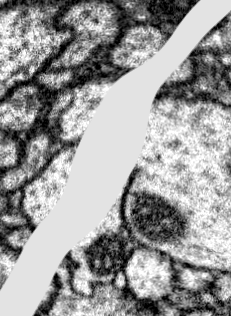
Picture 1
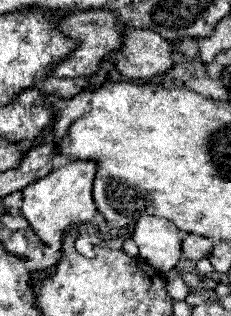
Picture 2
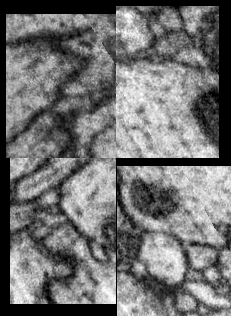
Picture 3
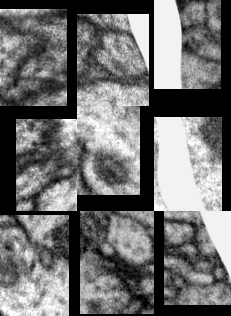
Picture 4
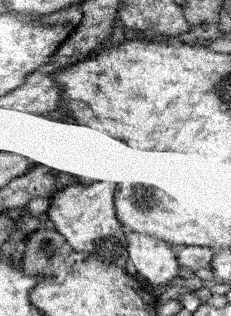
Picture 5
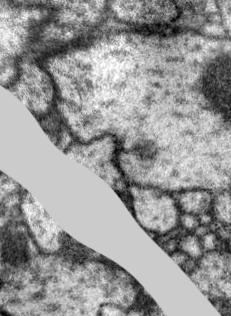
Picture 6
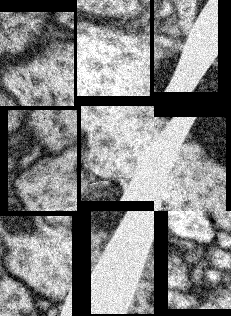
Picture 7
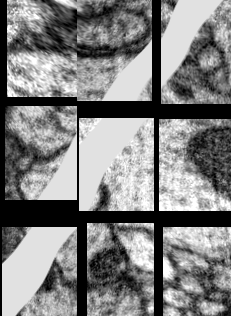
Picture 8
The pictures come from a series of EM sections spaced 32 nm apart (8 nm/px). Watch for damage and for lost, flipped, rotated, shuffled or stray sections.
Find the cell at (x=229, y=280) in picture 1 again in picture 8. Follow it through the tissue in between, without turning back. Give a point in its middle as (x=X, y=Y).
(x=225, y=276)

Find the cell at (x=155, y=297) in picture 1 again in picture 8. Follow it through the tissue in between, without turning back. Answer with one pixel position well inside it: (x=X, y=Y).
(x=146, y=252)

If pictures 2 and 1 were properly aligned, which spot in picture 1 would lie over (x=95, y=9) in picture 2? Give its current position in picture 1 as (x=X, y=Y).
(x=84, y=2)

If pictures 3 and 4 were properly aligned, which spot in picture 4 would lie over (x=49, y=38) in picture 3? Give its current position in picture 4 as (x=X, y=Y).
(x=18, y=14)

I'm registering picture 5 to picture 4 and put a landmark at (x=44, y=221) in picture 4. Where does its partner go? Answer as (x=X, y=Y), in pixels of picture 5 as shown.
(x=84, y=232)

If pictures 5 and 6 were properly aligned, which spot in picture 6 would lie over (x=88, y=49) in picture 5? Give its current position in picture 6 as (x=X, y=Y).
(x=79, y=37)

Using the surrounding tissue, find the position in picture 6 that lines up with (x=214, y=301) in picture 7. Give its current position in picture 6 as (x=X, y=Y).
(x=151, y=313)

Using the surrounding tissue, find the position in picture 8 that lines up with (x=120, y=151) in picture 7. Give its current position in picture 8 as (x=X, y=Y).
(x=133, y=203)

